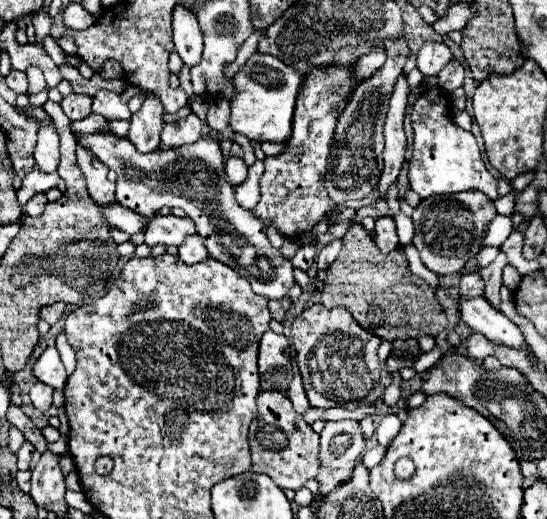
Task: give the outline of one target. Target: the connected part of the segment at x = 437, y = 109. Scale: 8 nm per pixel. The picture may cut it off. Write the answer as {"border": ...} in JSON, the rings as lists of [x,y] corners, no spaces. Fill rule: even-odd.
{"border":[[[427,90],[413,104],[411,112],[413,126],[413,158],[409,160],[409,180],[411,188],[421,196],[429,198],[433,194],[453,194],[463,190],[481,190],[491,200],[497,200],[497,180],[485,168],[477,140],[471,132],[461,130],[451,120],[449,94],[445,90]]]}

